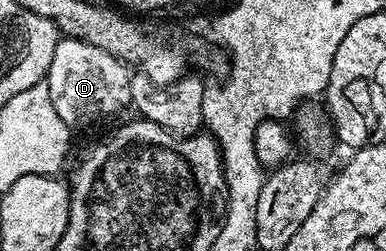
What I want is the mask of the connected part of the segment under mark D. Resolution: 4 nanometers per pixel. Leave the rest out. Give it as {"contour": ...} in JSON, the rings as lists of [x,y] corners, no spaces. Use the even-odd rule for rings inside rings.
{"contour":[[[64,37],[54,49],[54,61],[50,61],[46,82],[58,117],[62,117],[68,127],[79,129],[131,104],[129,78],[129,68],[106,53],[106,49],[98,49],[98,45],[90,45],[81,39]]]}

